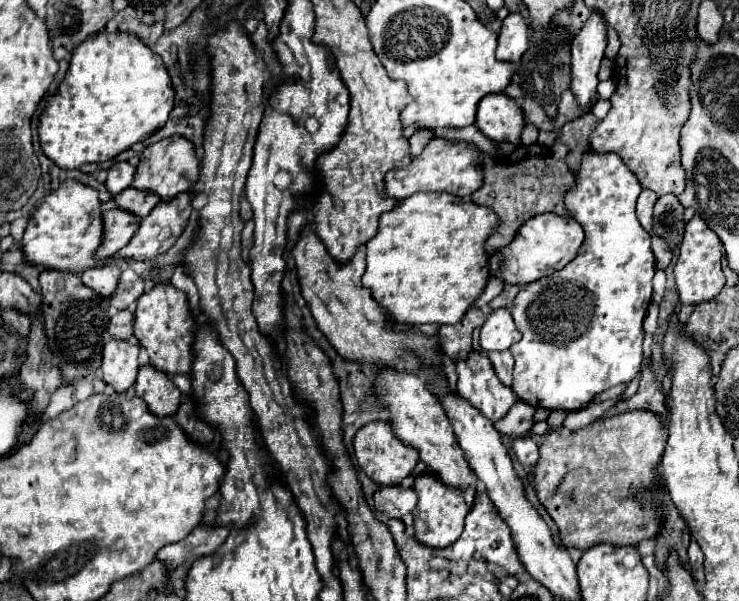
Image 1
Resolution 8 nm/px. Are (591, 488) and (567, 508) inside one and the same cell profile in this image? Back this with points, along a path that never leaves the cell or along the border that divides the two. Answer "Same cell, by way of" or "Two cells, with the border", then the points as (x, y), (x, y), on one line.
Same cell, by way of (573, 507)

